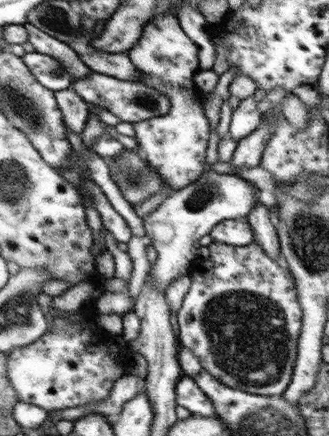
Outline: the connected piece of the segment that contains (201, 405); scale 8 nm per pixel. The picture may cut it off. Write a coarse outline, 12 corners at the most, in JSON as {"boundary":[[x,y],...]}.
{"boundary":[[184,375],[175,386],[177,406],[191,415],[215,416],[215,403]]}

